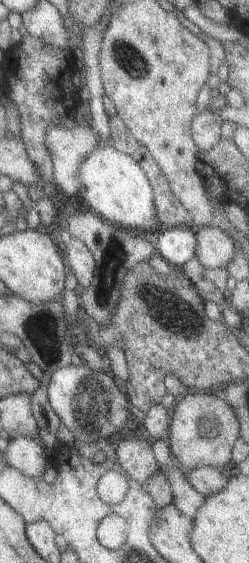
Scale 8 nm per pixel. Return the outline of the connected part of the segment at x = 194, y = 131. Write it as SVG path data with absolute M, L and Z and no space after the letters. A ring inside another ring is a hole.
M209 108L197 112L197 116L191 120L191 138L197 152L207 152L221 140L221 122L221 116Z

